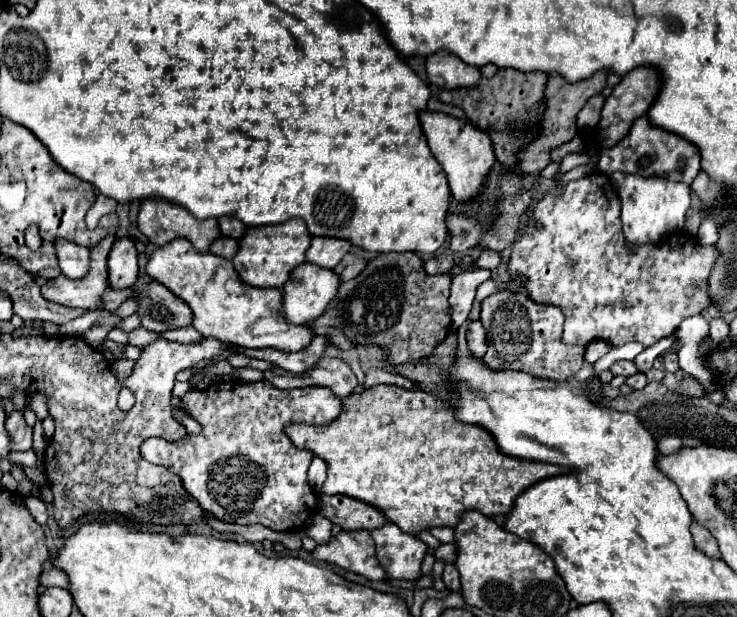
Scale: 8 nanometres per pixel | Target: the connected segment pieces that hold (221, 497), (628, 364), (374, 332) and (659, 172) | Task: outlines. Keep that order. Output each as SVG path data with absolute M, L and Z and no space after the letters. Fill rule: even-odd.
M214 382L206 390L190 390L182 398L184 406L192 414L196 422L202 424L202 432L194 438L186 438L182 442L166 442L160 438L144 440L140 452L142 458L170 468L176 472L184 488L200 502L206 512L212 512L214 518L236 524L262 524L270 530L284 532L302 528L304 522L314 514L318 494L308 484L308 466L312 460L312 452L296 448L292 440L286 436L284 428L290 424L328 424L336 420L342 412L342 400L334 396L332 390L320 386L308 386L300 390L280 390L268 382Z
M618 360L612 364L610 372L616 376L616 374L622 374L622 376L632 376L632 374L638 374L640 370L636 368L636 362L634 360Z
M390 252L380 254L374 260L368 262L368 266L358 274L354 280L342 282L338 288L336 298L330 302L324 316L316 318L308 326L314 330L314 334L326 336L334 346L348 350L352 344L376 344L390 350L392 364L404 364L404 362L416 362L422 358L432 356L434 348L446 338L450 332L450 308L448 308L448 296L450 296L450 274L440 276L428 276L424 270L424 262L414 252Z
M646 116L638 118L636 124L632 124L628 136L624 140L620 140L616 146L612 148L604 148L600 152L600 162L598 168L604 170L606 174L612 172L622 172L622 174L634 174L634 176L658 176L658 178L666 178L672 182L684 182L684 184L692 184L694 176L700 170L700 154L698 148L690 142L686 142L684 138L666 132L662 128L656 128L648 122ZM632 150L630 158L624 158L624 152Z

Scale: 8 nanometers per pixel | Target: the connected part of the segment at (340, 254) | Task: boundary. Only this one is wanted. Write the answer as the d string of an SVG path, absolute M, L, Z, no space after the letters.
M316 236L312 238L312 244L306 252L306 260L324 268L334 268L344 258L344 254L348 254L350 248L352 244L348 244L348 240Z

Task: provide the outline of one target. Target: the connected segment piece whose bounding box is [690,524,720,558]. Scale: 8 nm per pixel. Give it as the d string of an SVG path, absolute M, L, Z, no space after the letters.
M692 524L690 530L692 530L692 536L694 536L696 546L698 546L702 552L706 552L706 554L712 556L712 558L720 556L720 552L718 552L718 544L716 544L716 538L714 538L712 534L708 534L706 528L700 528L700 524Z

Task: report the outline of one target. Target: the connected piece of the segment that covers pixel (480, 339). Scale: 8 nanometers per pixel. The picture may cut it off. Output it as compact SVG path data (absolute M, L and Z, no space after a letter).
M480 322L468 324L466 340L468 340L468 350L472 352L472 356L482 358L486 352L486 332L484 332L484 326Z

